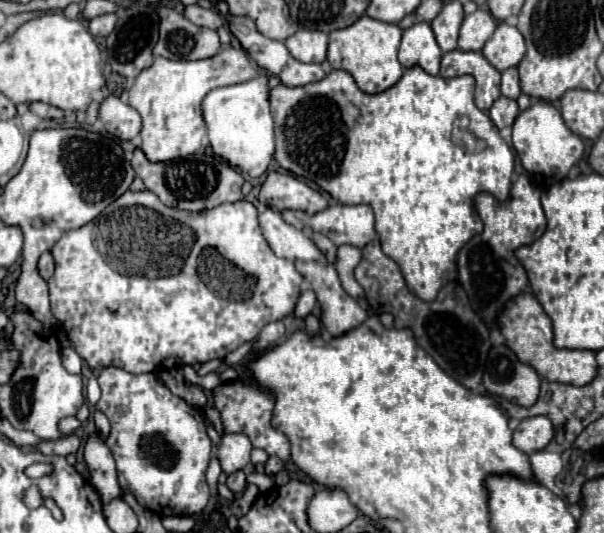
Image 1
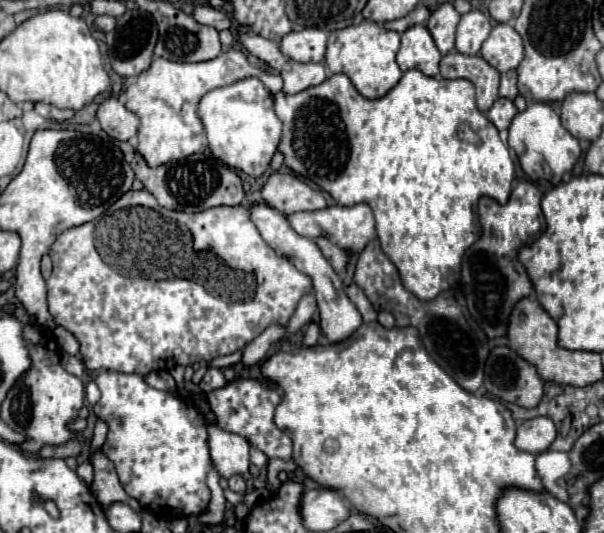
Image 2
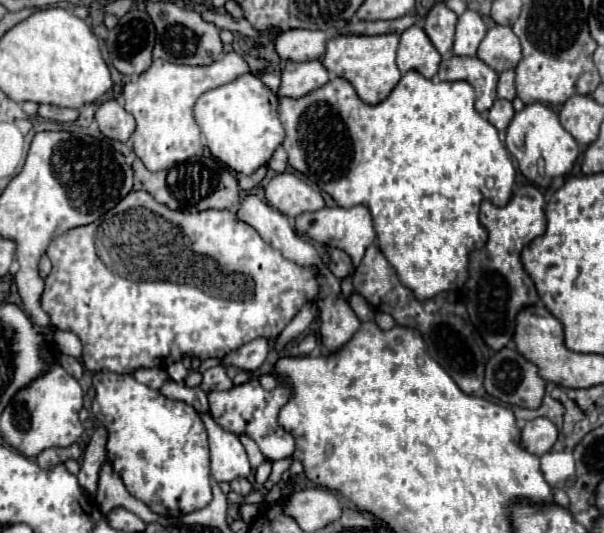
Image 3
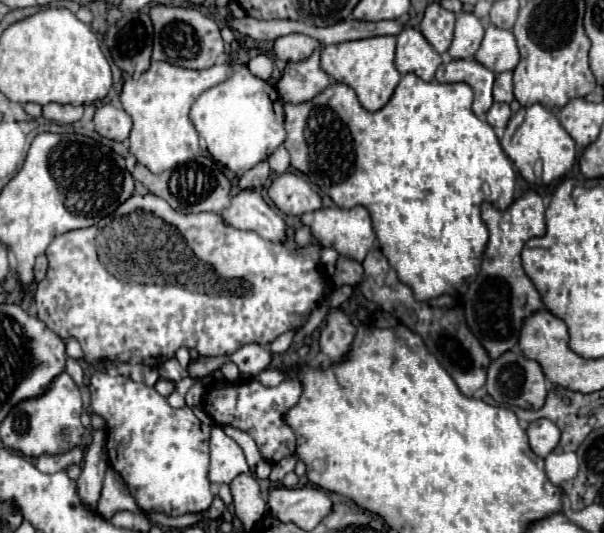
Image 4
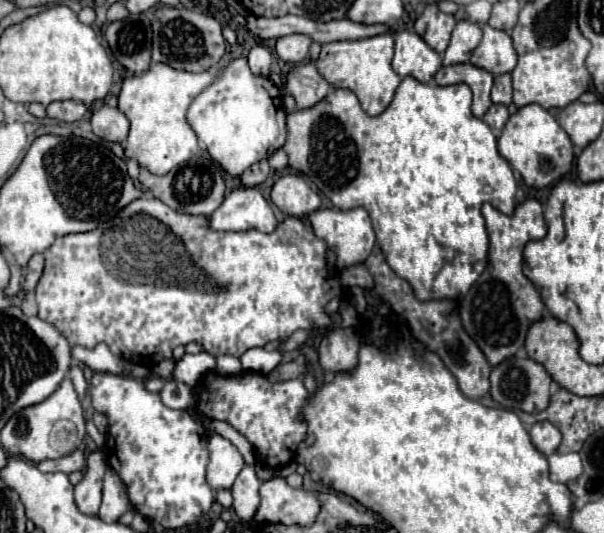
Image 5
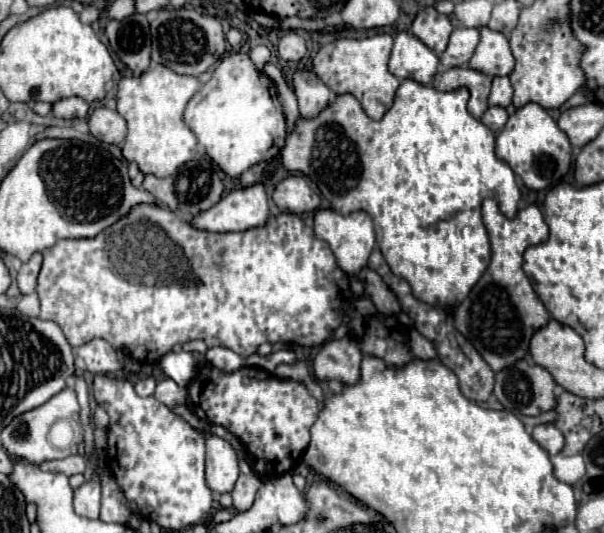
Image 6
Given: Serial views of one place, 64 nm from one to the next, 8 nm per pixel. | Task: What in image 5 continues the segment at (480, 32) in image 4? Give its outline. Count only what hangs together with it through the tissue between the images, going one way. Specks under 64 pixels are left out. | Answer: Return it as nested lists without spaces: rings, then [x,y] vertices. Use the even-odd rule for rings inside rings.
[[[460,20],[452,32],[450,44],[444,52],[444,64],[466,64],[474,52],[474,48],[482,40],[482,28],[474,22]]]

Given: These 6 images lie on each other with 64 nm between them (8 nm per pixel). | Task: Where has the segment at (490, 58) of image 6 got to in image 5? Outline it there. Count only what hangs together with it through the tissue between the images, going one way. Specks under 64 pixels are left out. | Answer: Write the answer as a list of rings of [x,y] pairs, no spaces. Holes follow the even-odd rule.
[[[484,26],[484,36],[478,48],[472,52],[470,62],[492,76],[508,74],[516,66],[516,52],[512,48],[512,38],[496,28]]]

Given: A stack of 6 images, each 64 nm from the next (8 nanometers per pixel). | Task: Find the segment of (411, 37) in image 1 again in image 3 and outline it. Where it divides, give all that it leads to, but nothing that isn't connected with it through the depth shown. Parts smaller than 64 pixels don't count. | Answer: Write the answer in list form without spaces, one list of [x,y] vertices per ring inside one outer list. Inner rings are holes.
[[[410,26],[400,34],[396,64],[402,74],[416,70],[426,78],[432,78],[438,72],[440,54],[420,26]]]

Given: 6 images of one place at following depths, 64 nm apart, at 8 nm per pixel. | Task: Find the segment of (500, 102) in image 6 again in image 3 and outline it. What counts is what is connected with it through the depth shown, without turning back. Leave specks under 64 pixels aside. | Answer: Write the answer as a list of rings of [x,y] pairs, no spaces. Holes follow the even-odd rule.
[[[506,70],[506,72],[500,74],[496,94],[498,94],[498,98],[514,100],[514,96],[516,96],[516,90],[514,90],[514,70]]]

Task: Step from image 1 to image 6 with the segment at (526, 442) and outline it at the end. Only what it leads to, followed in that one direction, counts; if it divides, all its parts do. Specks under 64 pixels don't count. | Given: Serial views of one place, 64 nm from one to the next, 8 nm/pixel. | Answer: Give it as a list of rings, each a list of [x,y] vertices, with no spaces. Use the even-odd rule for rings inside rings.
[[[540,424],[534,428],[532,438],[550,454],[556,456],[564,448],[564,436],[554,424]]]

